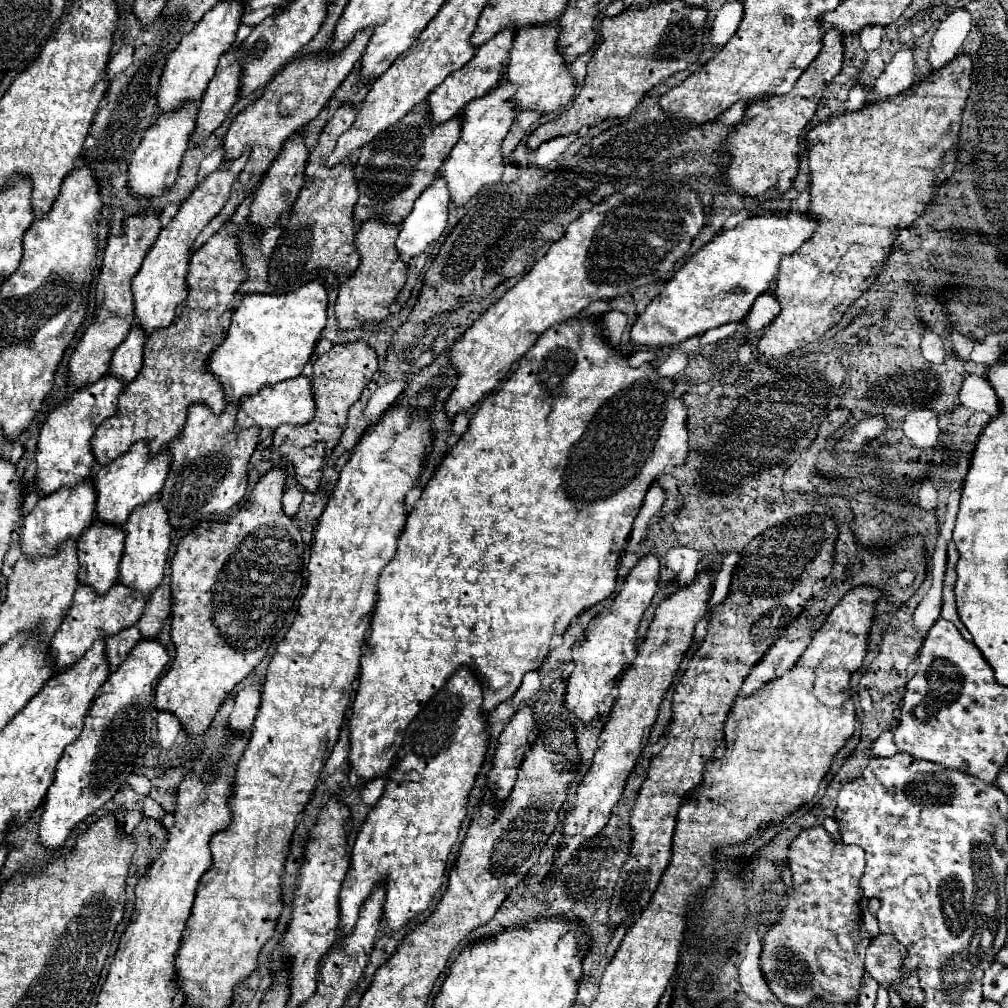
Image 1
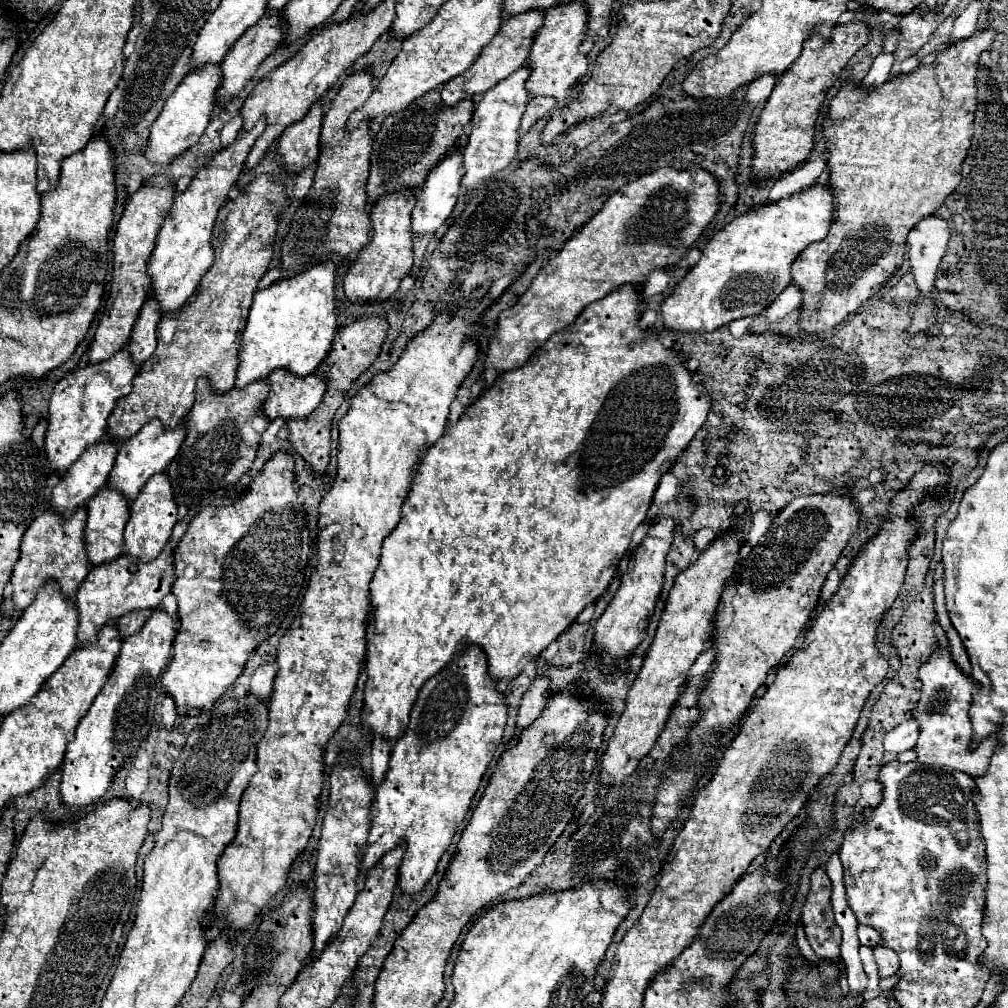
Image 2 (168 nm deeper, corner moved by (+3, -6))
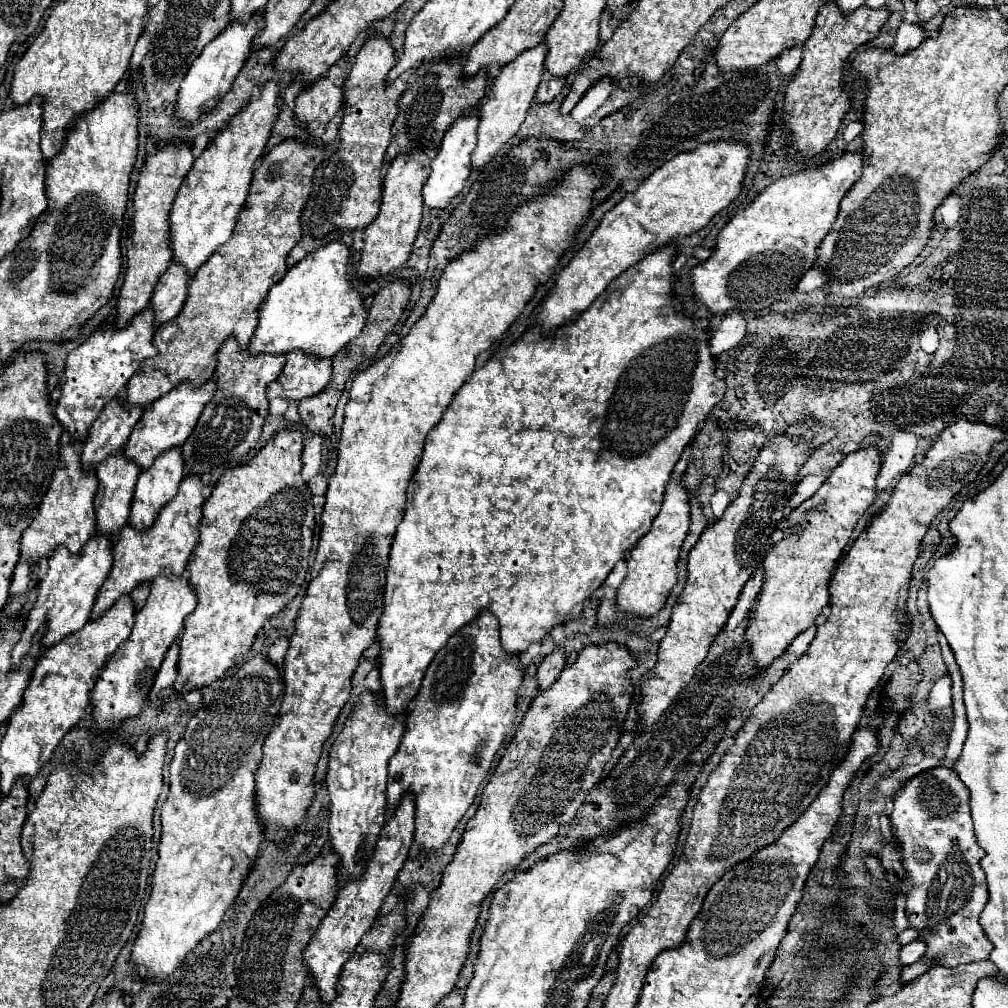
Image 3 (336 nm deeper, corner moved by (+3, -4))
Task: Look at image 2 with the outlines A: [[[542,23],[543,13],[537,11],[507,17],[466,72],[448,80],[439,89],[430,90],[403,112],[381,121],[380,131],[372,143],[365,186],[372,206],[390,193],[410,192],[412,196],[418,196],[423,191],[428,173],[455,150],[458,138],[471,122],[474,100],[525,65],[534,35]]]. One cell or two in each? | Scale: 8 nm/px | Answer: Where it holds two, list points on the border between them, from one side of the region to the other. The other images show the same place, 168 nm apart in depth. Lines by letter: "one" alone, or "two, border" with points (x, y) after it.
A: two, border (439, 89), (440, 100), (449, 106), (454, 106), (469, 96), (473, 100)

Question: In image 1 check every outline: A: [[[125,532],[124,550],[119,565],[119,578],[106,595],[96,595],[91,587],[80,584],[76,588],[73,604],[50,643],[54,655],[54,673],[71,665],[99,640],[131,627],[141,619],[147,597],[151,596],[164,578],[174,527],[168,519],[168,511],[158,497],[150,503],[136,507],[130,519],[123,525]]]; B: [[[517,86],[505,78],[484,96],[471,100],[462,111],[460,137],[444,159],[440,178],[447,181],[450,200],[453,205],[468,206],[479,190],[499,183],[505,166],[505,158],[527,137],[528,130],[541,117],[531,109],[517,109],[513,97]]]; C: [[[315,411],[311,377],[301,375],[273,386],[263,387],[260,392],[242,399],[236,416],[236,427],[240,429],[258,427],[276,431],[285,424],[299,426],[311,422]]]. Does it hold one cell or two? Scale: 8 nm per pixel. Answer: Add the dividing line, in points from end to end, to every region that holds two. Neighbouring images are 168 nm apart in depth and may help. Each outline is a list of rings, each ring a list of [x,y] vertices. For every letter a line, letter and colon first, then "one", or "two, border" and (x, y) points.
A: two, border (118, 581), (131, 590), (139, 591), (146, 598)
B: two, border (517, 109), (512, 124), (501, 143), (501, 152), (505, 157)
C: one

